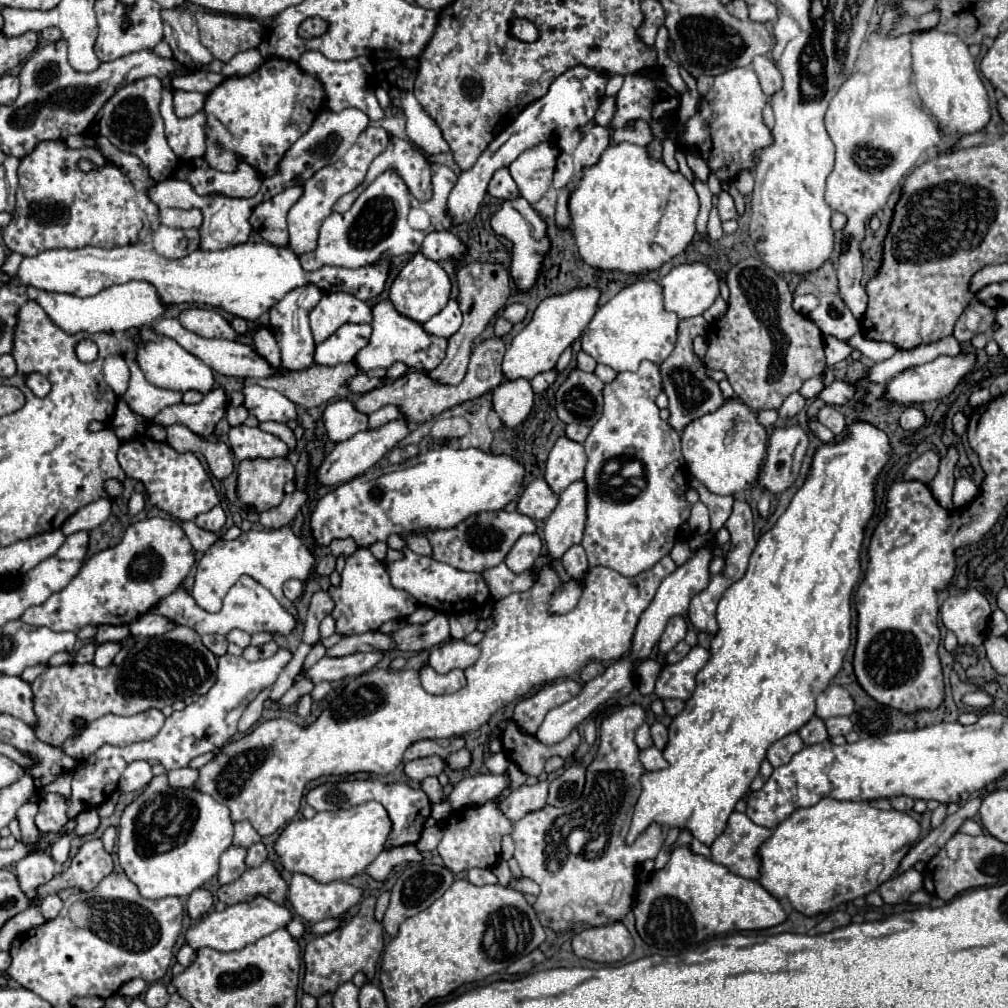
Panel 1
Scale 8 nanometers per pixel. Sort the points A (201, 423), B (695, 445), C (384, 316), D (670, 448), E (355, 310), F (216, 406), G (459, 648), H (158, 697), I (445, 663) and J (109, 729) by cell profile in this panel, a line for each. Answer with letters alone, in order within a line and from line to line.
A F
B
C
D
E
G I
H
J

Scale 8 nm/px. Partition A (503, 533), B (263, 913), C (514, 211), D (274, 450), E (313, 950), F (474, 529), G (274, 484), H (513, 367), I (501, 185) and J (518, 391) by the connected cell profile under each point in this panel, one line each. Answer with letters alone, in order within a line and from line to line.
A F
B
C
D
E
G
H
I
J

